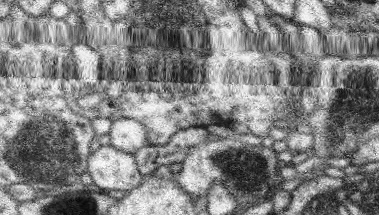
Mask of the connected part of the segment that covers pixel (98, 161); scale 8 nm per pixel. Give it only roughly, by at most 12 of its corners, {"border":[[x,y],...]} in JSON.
{"border":[[102,145],[93,187],[126,193],[144,182],[135,154]]}

